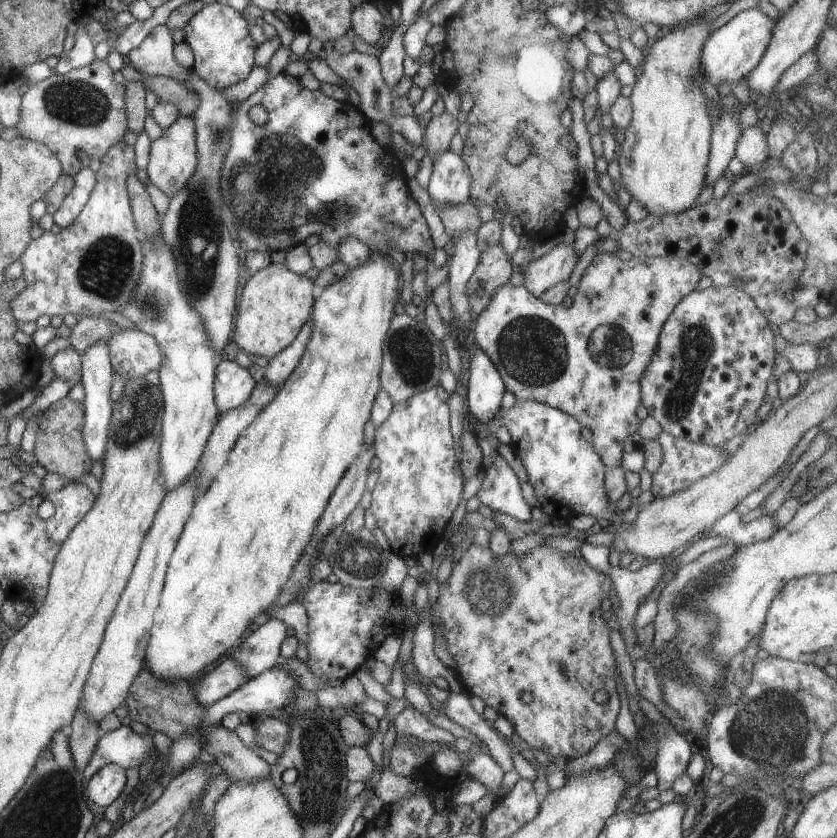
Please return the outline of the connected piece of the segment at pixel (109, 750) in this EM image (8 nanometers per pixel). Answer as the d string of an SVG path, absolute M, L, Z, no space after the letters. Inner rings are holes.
M119 726L112 732L100 733L98 742L85 769L81 770L85 781L97 770L114 763L123 769L138 768L153 749L151 738L135 734L129 726Z

